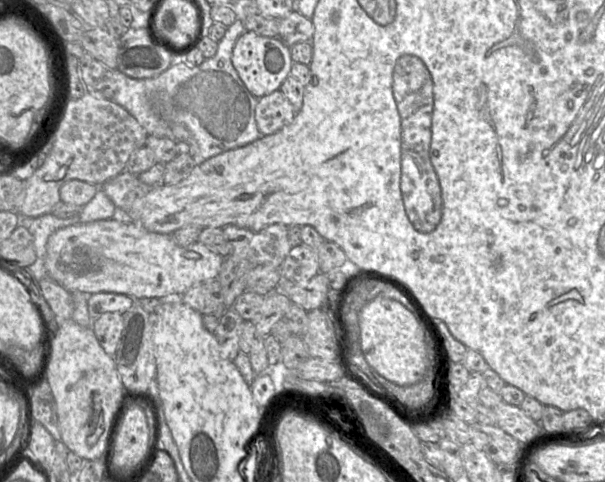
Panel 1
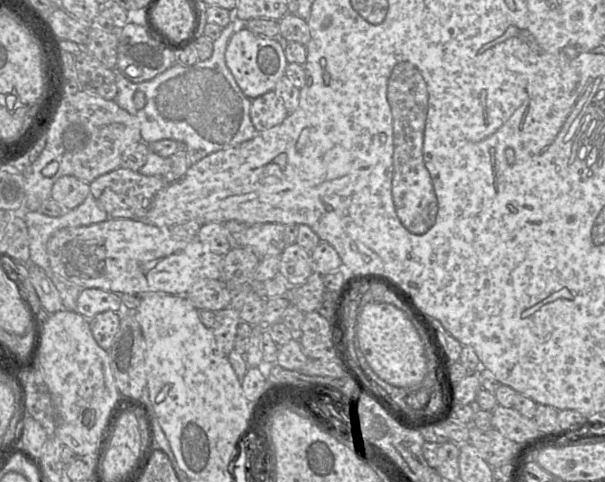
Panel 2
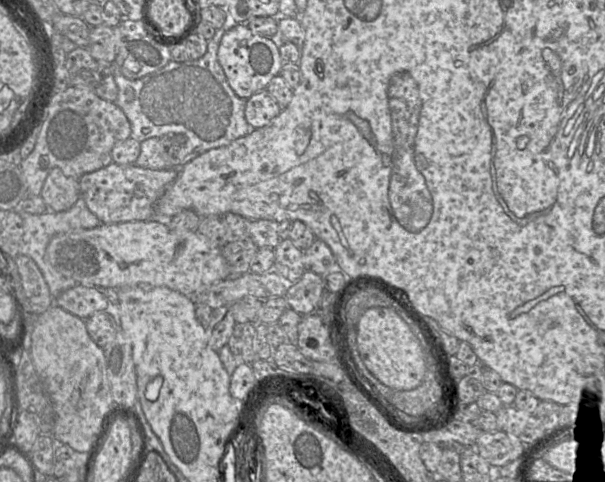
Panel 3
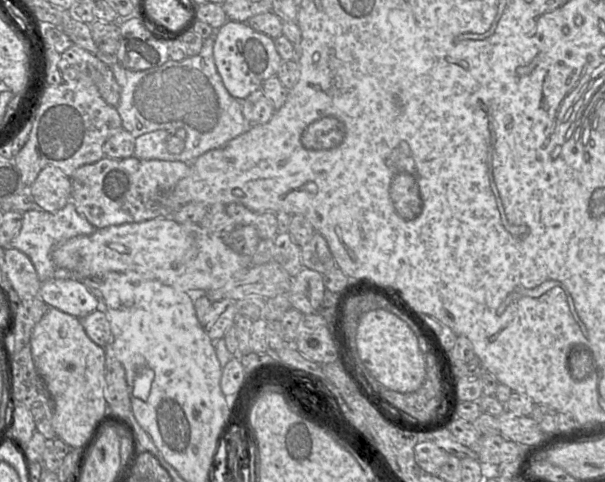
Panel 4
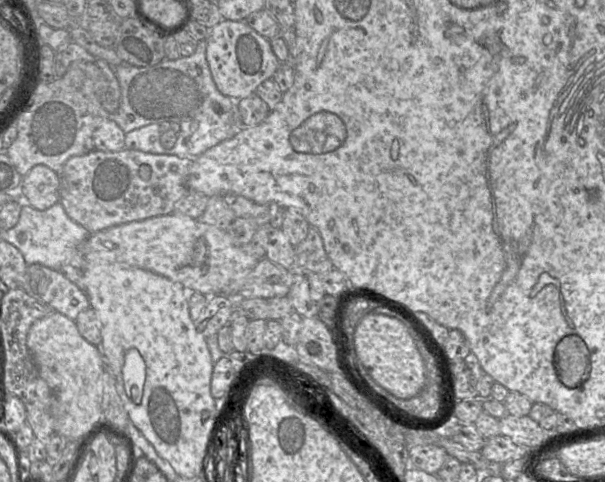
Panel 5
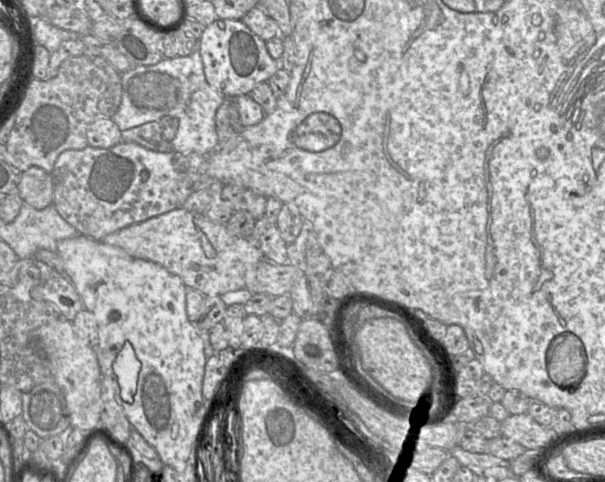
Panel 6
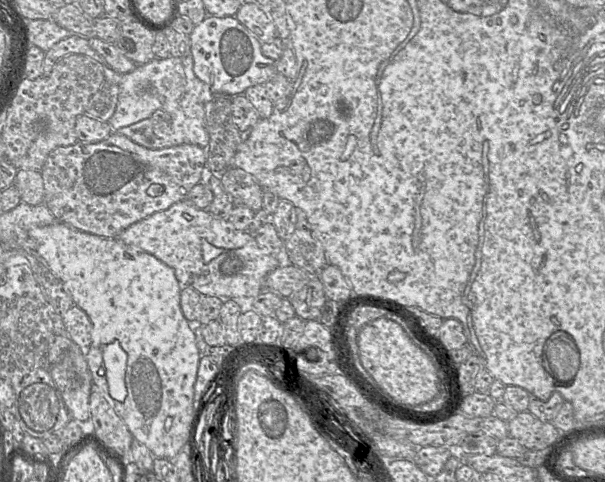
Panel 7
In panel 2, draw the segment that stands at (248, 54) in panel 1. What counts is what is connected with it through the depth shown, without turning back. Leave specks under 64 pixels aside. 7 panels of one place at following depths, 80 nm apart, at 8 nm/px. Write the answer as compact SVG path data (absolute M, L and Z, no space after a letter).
M239 27L230 37L225 51L225 62L236 83L249 99L274 91L279 79L285 75L288 61L284 52L284 41L288 40L282 40L281 37L264 38L246 27Z

